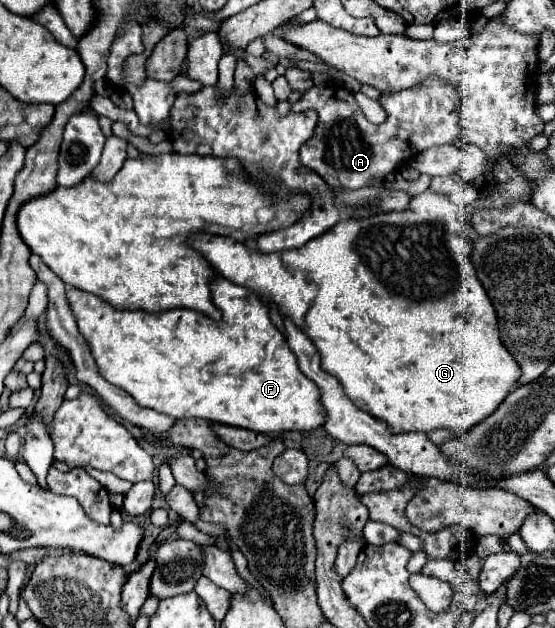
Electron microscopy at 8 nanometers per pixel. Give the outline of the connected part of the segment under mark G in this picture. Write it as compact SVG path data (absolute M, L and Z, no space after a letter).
M431 190L413 196L411 206L401 212L379 212L363 218L349 218L337 222L329 234L323 234L321 238L313 238L313 242L301 246L301 250L281 250L281 254L261 254L259 250L247 248L243 242L237 242L233 238L217 236L217 234L201 234L195 232L189 236L189 246L203 254L207 262L215 268L217 274L223 278L245 286L259 294L263 300L275 304L281 312L283 318L289 318L291 322L297 322L301 330L311 338L311 342L317 346L321 354L321 368L335 376L343 390L345 396L363 412L385 420L393 432L425 432L425 430L435 430L435 428L453 428L453 430L469 430L481 420L485 420L503 400L505 396L513 390L517 376L521 374L517 362L511 358L511 354L505 350L505 346L499 340L499 330L497 330L497 316L491 306L490 298L487 298L481 282L477 280L477 274L473 270L471 254L473 254L473 242L463 234L463 222L461 222L461 208L457 208L453 202L449 202L445 196L435 194Z

